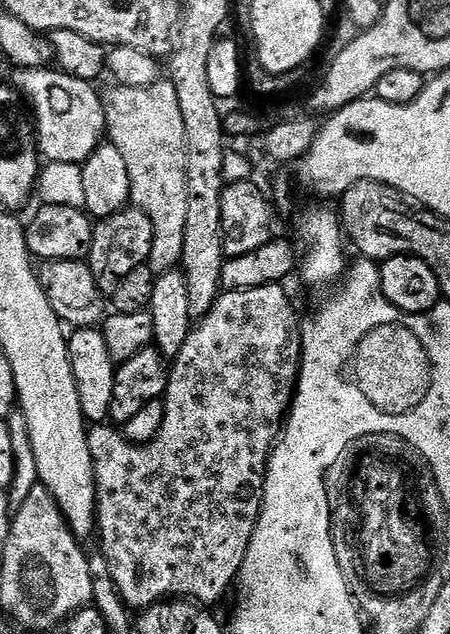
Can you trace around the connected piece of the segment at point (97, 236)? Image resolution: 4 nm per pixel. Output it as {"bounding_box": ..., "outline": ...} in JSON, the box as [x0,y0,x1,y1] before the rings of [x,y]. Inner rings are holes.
{"bounding_box":[85,208,153,296],"outline":[[[128,208],[108,218],[98,219],[94,228],[91,250],[85,261],[93,272],[93,280],[97,280],[97,288],[101,288],[105,296],[110,296],[121,288],[121,283],[133,271],[147,265],[149,252],[153,252],[153,220],[149,220],[143,210]]]}

